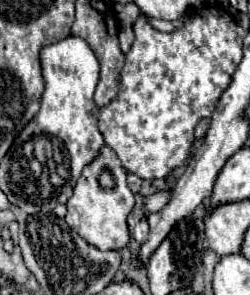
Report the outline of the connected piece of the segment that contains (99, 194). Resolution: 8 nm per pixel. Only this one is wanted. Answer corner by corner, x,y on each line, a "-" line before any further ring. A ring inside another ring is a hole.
103,147
99,157
83,169
83,173
75,185
75,191
73,191
71,199
67,201
67,215
65,215
67,225
71,225
71,229
75,233
79,233
89,245
93,245
101,251
121,251
121,249
129,247
127,217
135,207
135,195
129,189
125,177
127,177
127,171
117,161
117,155
109,147
-
103,171
111,171
111,177
115,179
115,187
109,191
99,185
99,175

